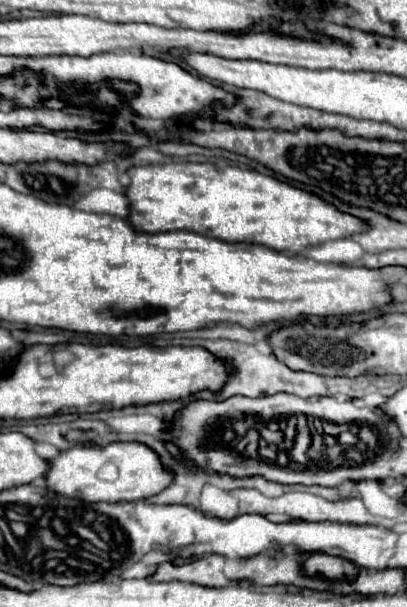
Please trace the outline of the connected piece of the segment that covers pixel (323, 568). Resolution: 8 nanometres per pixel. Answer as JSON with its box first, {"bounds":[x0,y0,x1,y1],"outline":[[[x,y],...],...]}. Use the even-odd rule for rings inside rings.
{"bounds":[303,553,359,579],"outline":[[[311,553],[309,559],[305,559],[303,563],[307,575],[315,575],[321,573],[327,579],[353,579],[359,571],[357,565],[353,565],[351,561],[345,561],[341,557],[331,557],[331,555],[323,555],[323,553]]]}

